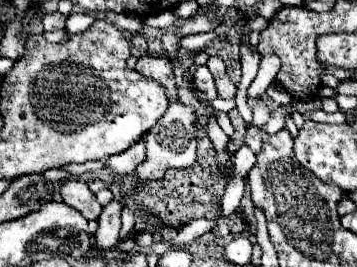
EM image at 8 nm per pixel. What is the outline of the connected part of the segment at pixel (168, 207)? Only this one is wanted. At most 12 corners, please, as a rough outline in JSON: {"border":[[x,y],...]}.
{"border":[[199,135],[197,163],[137,183],[135,201],[161,227],[209,219],[219,237],[241,235],[247,219],[221,215],[231,179],[209,135]]}

